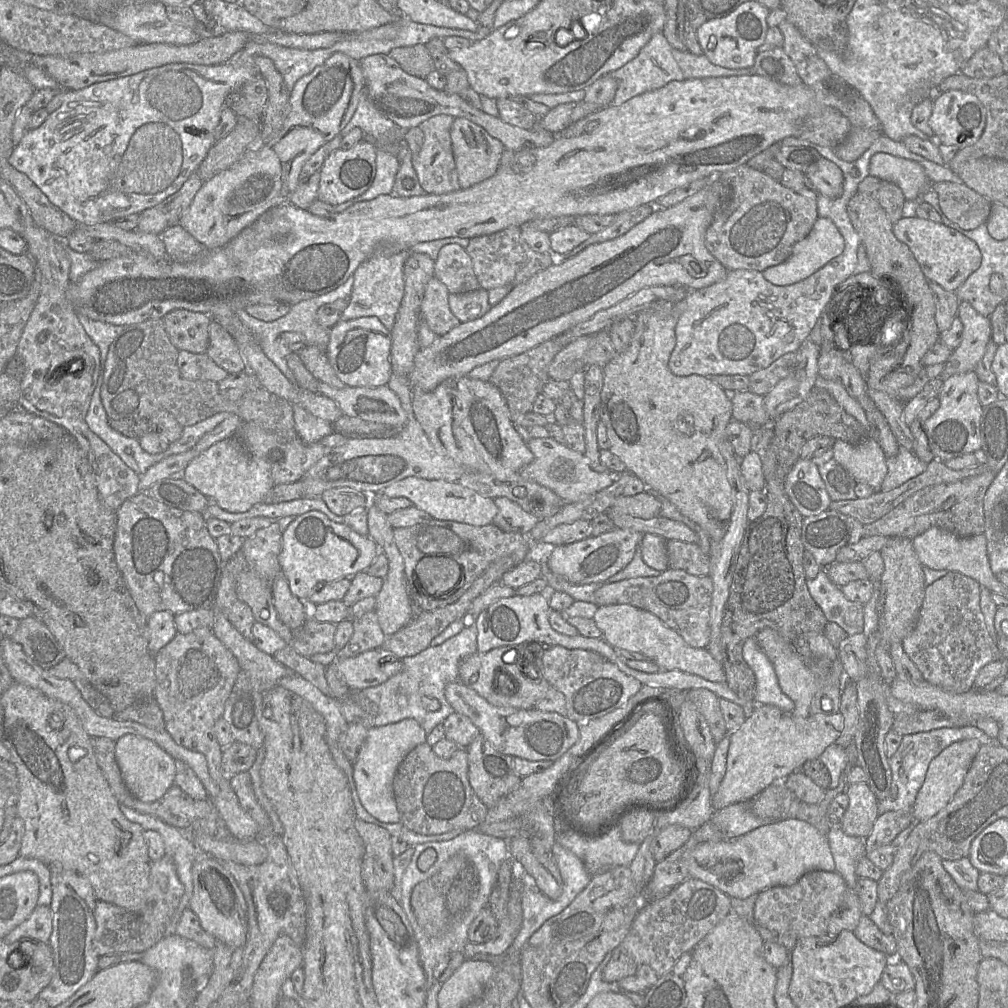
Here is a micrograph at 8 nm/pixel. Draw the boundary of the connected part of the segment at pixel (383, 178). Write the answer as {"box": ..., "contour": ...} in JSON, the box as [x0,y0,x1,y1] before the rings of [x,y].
{"box":[333,149,399,213],"contour":[[[381,149],[376,150],[376,173],[370,188],[363,194],[334,206],[333,212],[339,213],[353,204],[361,201],[369,201],[379,195],[391,194],[393,185],[399,170],[399,159]]]}

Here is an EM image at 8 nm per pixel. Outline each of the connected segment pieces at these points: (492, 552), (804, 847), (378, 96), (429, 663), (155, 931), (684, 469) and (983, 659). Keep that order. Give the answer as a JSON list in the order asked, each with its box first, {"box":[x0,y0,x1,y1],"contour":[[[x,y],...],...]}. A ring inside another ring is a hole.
[{"box":[393,518,534,611],"contour":[[[432,518],[428,522],[414,526],[395,528],[393,529],[393,537],[404,561],[407,593],[409,596],[413,596],[422,611],[444,608],[456,602],[471,587],[474,581],[485,573],[489,565],[497,559],[510,557],[514,560],[514,566],[518,566],[525,560],[534,558],[534,544],[526,535],[506,532],[494,523],[486,526],[472,526]],[[424,557],[446,557],[456,561],[461,566],[460,581],[453,589],[440,595],[438,599],[428,595],[421,588],[420,581],[415,573],[418,561]]]},{"box":[682,818,835,900],"contour":[[[795,818],[769,823],[731,840],[699,844],[682,857],[689,877],[706,882],[736,900],[757,896],[771,887],[791,886],[810,871],[835,871],[826,835]]]},{"box":[359,54,531,152],"contour":[[[373,54],[359,61],[367,96],[371,104],[386,118],[404,130],[419,126],[425,120],[441,114],[453,118],[465,118],[486,130],[493,138],[499,140],[505,149],[518,152],[524,148],[531,135],[525,130],[503,122],[499,117],[489,115],[469,105],[459,94],[432,88],[425,79],[406,73],[388,54]]]},{"box":[339,617,478,734],"contour":[[[464,617],[463,619],[465,619],[466,627],[457,635],[446,640],[439,646],[428,647],[414,656],[401,659],[403,664],[401,671],[393,677],[389,678],[386,682],[375,687],[364,688],[360,691],[355,691],[362,693],[362,695],[364,695],[366,698],[378,706],[378,714],[376,716],[370,716],[367,712],[365,712],[355,702],[355,695],[348,695],[343,699],[339,699],[341,712],[348,724],[361,722],[369,727],[384,726],[410,718],[416,720],[422,726],[426,734],[429,734],[436,725],[443,724],[444,720],[450,714],[455,712],[445,697],[445,688],[449,683],[459,680],[459,665],[461,661],[466,657],[478,652],[477,629],[474,625],[474,617]],[[422,697],[437,699],[439,701],[439,709],[437,711],[425,710],[422,706]]]},{"box":[93,854,184,957],"contour":[[[167,854],[157,861],[150,861],[149,878],[148,904],[145,911],[130,912],[108,902],[96,902],[93,949],[100,957],[112,954],[143,953],[164,937],[165,929],[183,895],[184,886],[178,878],[172,858]]]},{"box":[601,301,734,541],"contour":[[[657,301],[634,316],[635,329],[628,348],[618,353],[603,367],[603,387],[601,390],[601,421],[605,424],[610,442],[609,451],[617,456],[632,474],[638,477],[646,486],[646,490],[654,490],[670,502],[687,518],[697,523],[707,532],[710,539],[720,541],[725,536],[731,521],[734,507],[731,485],[727,479],[727,467],[720,451],[720,443],[727,440],[726,427],[732,419],[732,402],[730,393],[722,389],[708,376],[692,374],[689,376],[674,375],[669,369],[669,359],[676,345],[675,326],[679,318],[679,306],[670,301]]]},{"box":[901,572,998,694],"contour":[[[947,572],[945,576],[925,587],[918,620],[901,642],[905,654],[926,681],[957,694],[973,689],[973,682],[978,672],[986,664],[998,660],[996,644],[986,629],[980,609],[980,591],[980,584],[971,577],[958,572]]]}]

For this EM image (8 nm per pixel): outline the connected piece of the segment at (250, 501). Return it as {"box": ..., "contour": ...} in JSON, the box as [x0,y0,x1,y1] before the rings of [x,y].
{"box":[183,436,274,513],"contour":[[[236,436],[215,443],[194,458],[185,468],[183,480],[231,513],[246,512],[262,502],[274,485],[269,465],[249,454]]]}

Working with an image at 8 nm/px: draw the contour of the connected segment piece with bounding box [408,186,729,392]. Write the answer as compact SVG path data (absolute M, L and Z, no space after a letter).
M708 186L675 206L656 209L645 220L624 235L606 242L595 243L561 264L552 264L512 290L498 304L491 306L482 317L461 322L416 354L414 368L408 376L412 388L432 391L441 382L453 377L466 376L475 367L487 362L513 357L554 339L573 326L590 319L600 310L607 309L653 286L681 285L688 289L701 289L724 280L728 269L707 249L705 235L713 220L714 196Z

